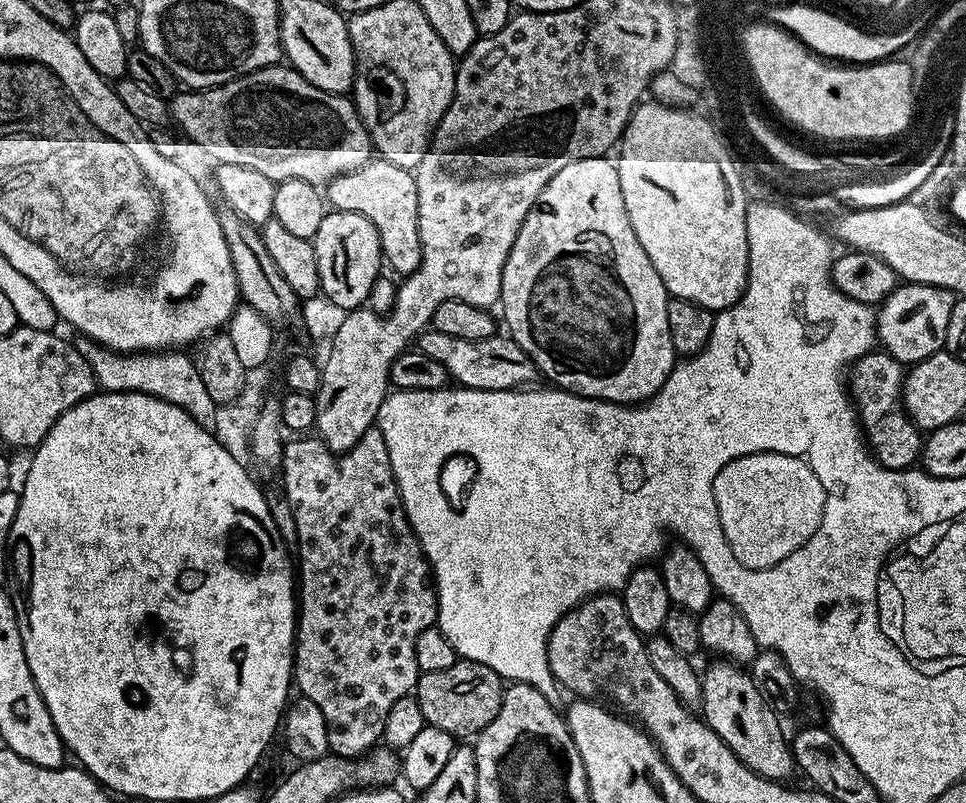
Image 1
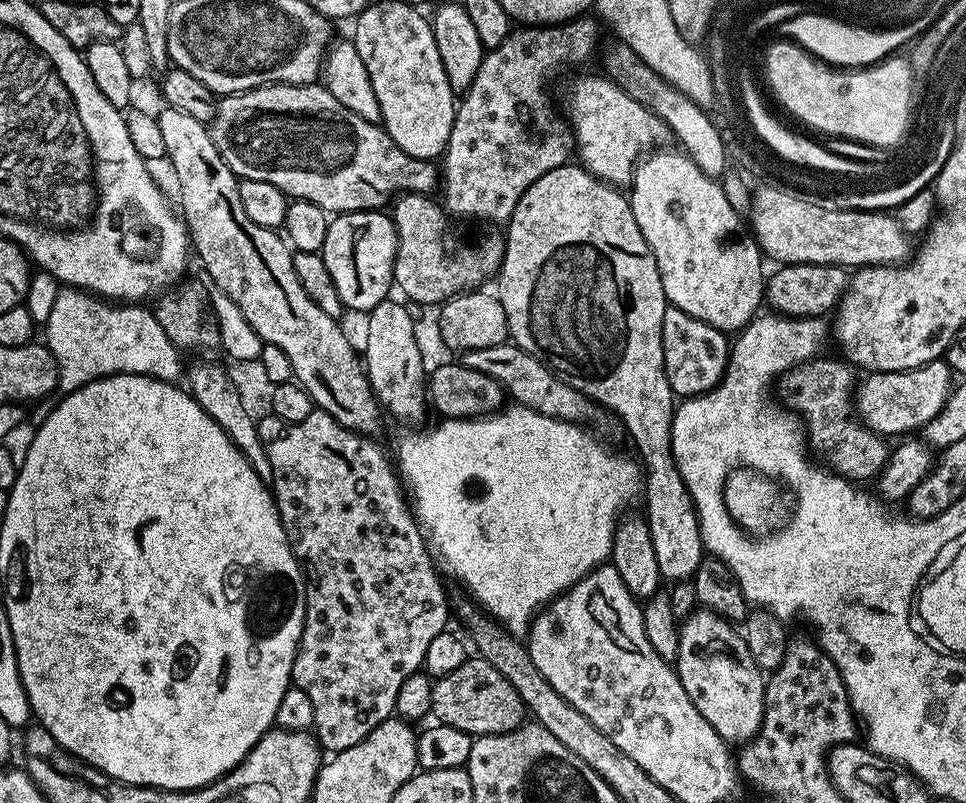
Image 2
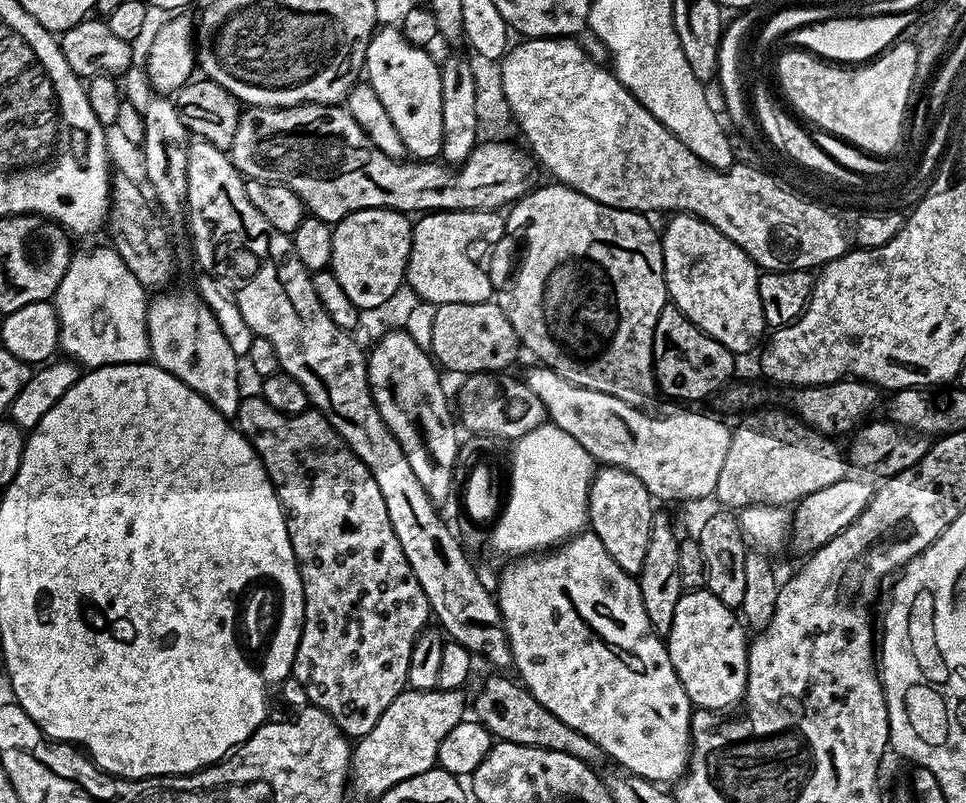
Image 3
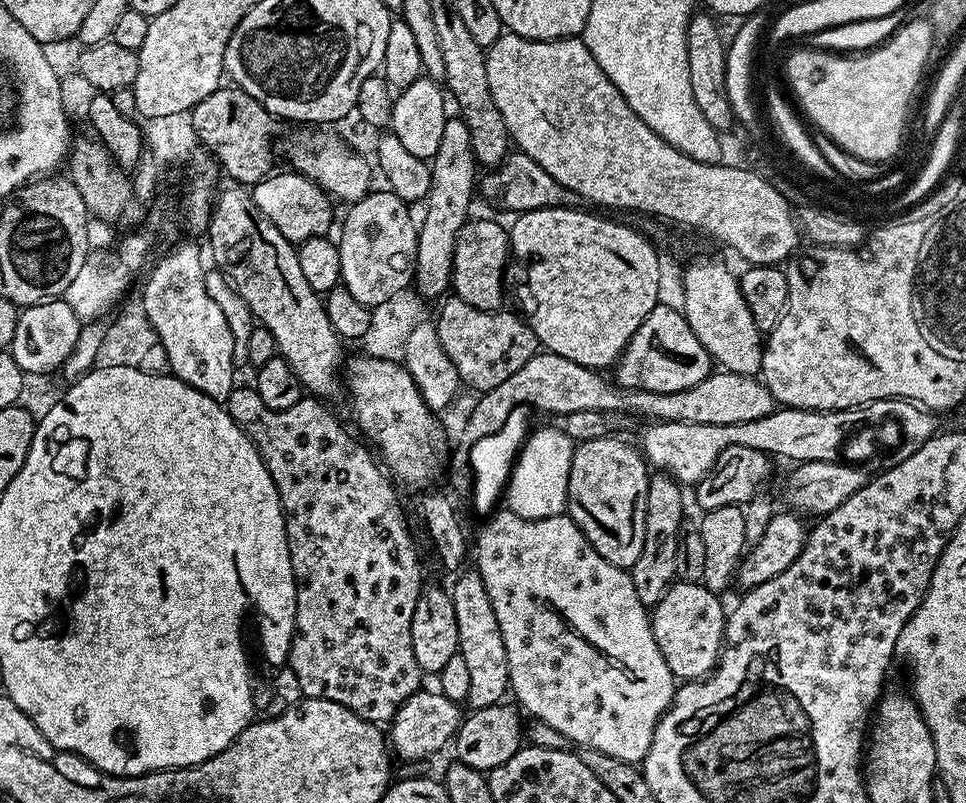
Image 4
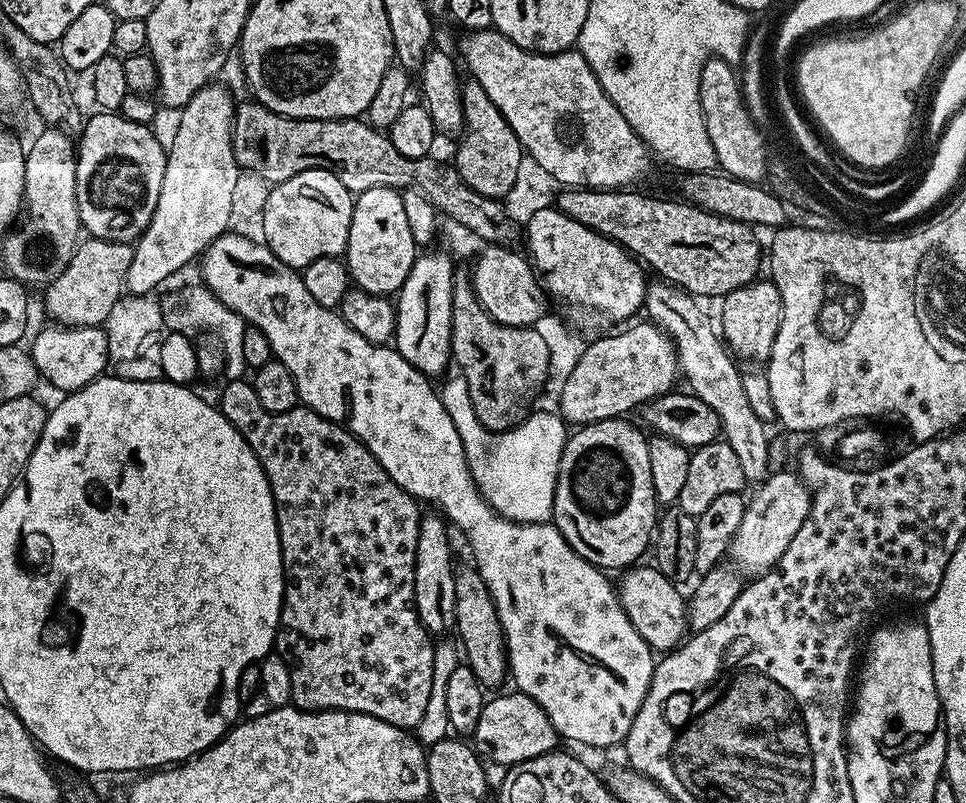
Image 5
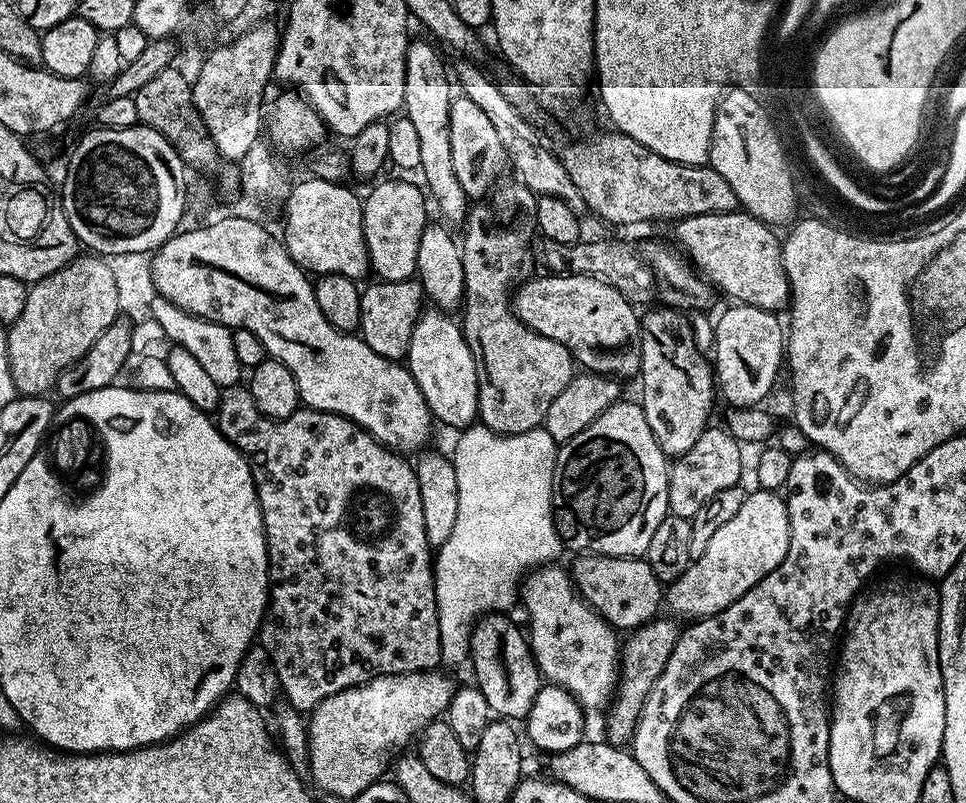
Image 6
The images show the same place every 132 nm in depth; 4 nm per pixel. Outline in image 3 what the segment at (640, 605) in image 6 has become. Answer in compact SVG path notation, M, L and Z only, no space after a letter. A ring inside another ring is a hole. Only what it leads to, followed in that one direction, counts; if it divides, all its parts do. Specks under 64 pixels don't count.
M684 590L681 591L678 598L678 606L674 606L674 624L670 626L670 634L666 637L668 653L670 654L670 662L674 666L674 670L678 674L678 678L682 682L682 686L686 690L686 694L690 698L690 702L697 709L709 708L710 711L716 712L719 708L728 708L731 704L739 705L744 699L744 691L746 690L746 678L748 677L748 646L749 637L746 635L745 625L742 623L741 617L737 615L733 609L728 608L722 602L718 602L718 598L714 598L714 594L707 590Z

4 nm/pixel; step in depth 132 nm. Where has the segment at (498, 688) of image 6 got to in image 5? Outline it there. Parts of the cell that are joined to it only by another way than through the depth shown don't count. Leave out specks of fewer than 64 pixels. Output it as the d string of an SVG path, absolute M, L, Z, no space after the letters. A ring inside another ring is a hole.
M475 567L459 569L454 578L454 606L456 607L455 635L460 635L463 655L469 668L474 670L476 677L485 689L496 690L509 675L508 653L504 646L504 631L496 613L496 603L486 586L482 582ZM464 643L464 648L463 644ZM468 655L468 656L467 656Z

